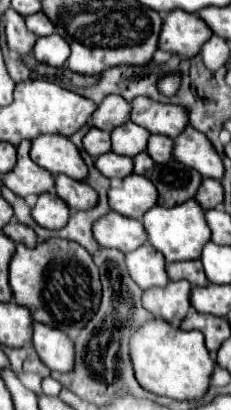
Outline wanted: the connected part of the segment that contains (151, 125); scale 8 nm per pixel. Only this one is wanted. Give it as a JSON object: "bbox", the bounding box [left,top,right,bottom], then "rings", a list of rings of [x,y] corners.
{"bbox":[130,96,188,138],"rings":[[[142,96],[132,100],[130,120],[152,134],[164,134],[170,138],[176,138],[176,134],[180,134],[188,124],[188,116],[182,106],[160,104]]]}

